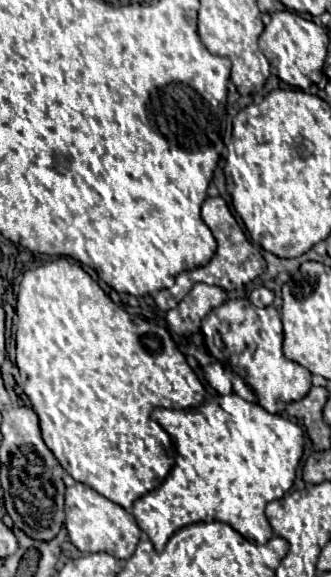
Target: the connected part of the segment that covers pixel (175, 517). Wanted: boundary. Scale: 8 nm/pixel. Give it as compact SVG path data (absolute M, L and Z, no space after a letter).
M236 394L216 396L196 408L186 410L156 408L152 412L152 420L156 420L176 444L176 464L168 478L156 490L148 492L146 496L134 502L134 518L152 540L154 550L164 550L168 538L182 526L206 520L212 522L216 518L224 524L230 524L250 542L258 546L266 544L272 538L272 526L266 520L264 508L268 502L278 500L280 492L288 492L294 484L296 468L304 452L302 428L290 422L288 418L266 412L262 406L254 402L246 402Z

